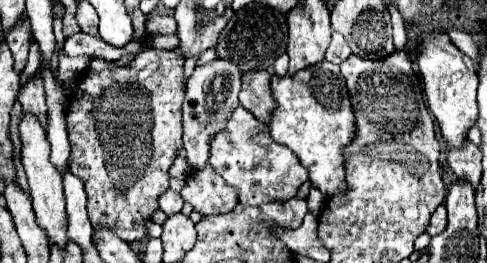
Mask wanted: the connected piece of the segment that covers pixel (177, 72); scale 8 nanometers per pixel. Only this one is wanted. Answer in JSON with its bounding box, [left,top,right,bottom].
[66,48,184,244]

